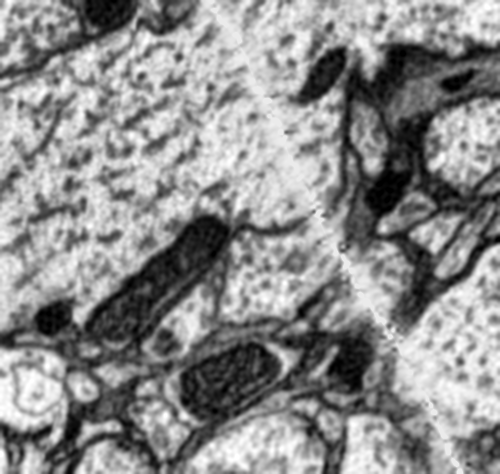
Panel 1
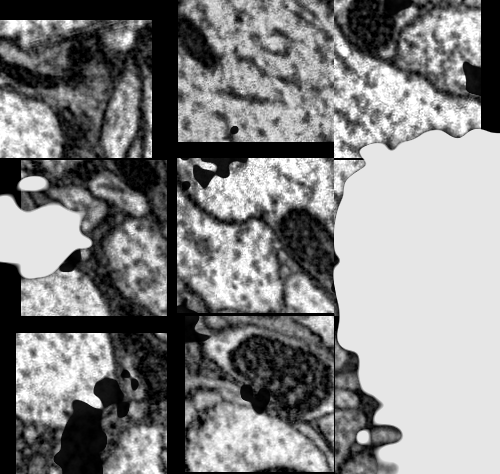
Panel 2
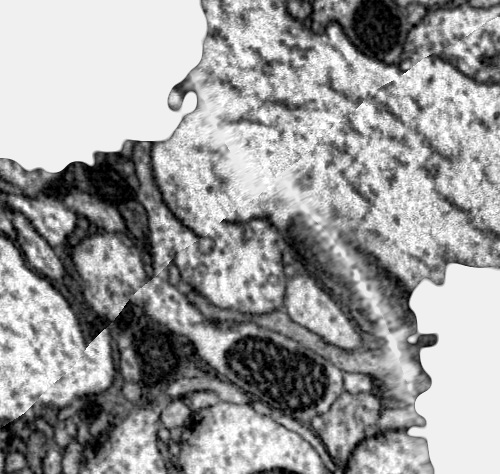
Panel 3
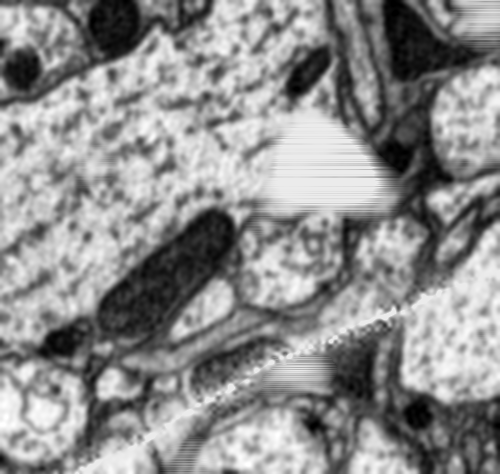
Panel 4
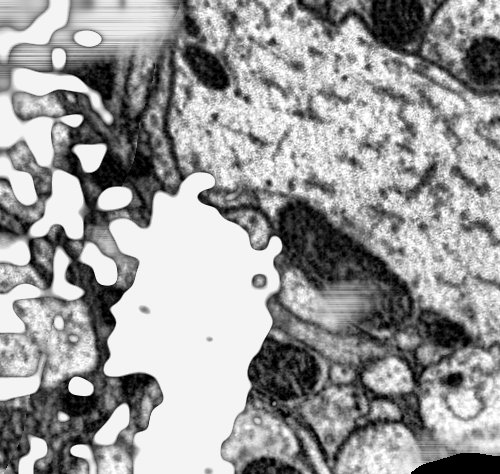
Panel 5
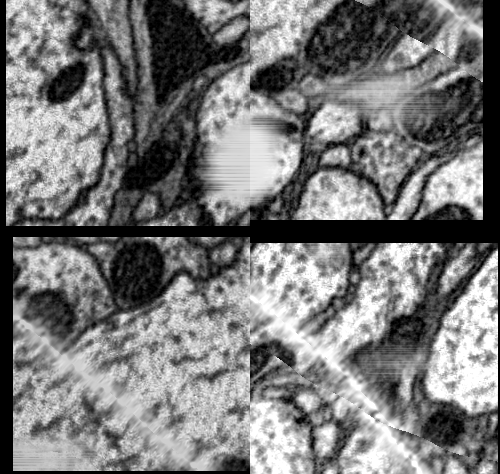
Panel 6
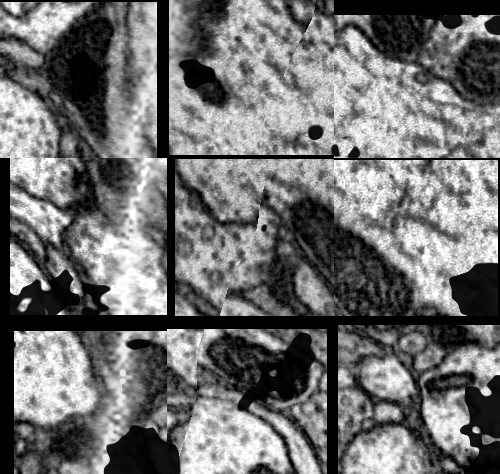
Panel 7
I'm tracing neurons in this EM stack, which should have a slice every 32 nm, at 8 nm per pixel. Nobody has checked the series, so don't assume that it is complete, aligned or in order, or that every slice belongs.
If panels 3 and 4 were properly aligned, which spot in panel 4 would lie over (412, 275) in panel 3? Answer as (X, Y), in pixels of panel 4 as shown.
(100, 289)

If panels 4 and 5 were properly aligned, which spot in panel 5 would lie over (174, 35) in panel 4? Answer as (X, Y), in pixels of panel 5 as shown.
(336, 25)

